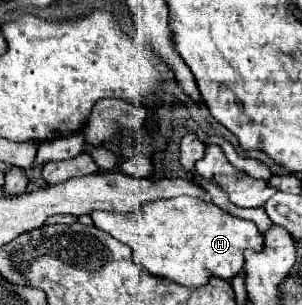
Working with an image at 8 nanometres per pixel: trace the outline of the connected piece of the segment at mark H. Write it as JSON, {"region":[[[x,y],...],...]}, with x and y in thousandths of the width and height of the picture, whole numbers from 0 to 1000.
{"region":[[[573,646],[507,659],[440,698],[301,692],[315,744],[440,816],[440,849],[500,902],[553,908],[606,934],[672,934],[699,902],[765,921],[805,882],[805,823],[871,816],[871,770],[818,718],[772,711],[712,666],[652,646]]]}

